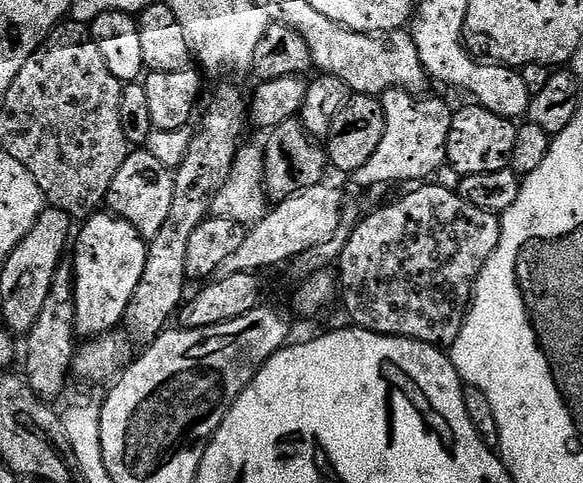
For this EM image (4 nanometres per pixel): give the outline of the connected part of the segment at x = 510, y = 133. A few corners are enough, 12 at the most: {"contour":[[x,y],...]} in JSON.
{"contour":[[482,104],[452,115],[459,178],[510,168],[516,125]]}

